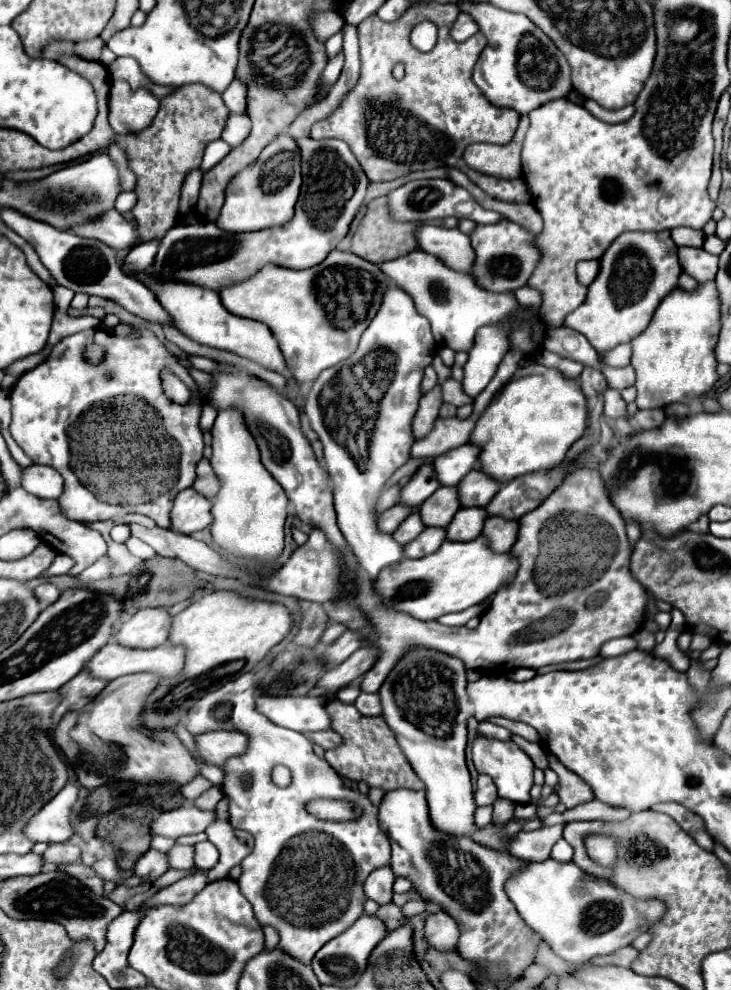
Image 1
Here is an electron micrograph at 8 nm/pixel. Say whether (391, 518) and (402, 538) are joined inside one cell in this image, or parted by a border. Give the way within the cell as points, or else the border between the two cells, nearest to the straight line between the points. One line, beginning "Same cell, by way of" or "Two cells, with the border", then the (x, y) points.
Two cells, with the border (392, 534), (409, 516), (412, 516), (412, 513), (418, 512)

